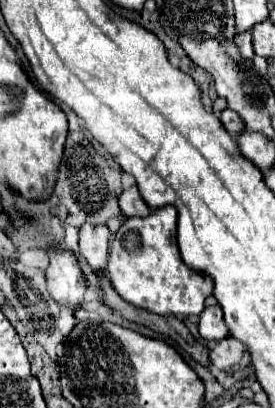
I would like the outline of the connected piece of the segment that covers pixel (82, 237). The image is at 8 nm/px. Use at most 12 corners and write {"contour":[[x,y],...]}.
{"contour":[[105,224],[79,228],[79,254],[105,268],[111,232]]}

